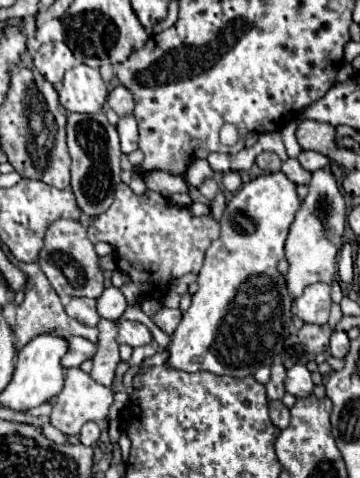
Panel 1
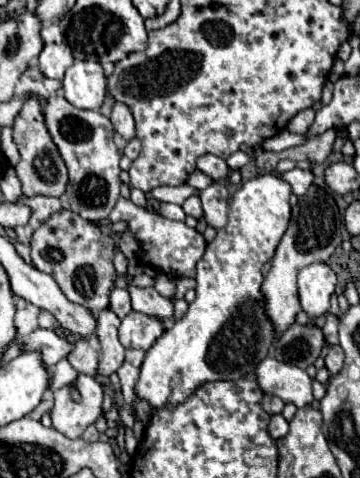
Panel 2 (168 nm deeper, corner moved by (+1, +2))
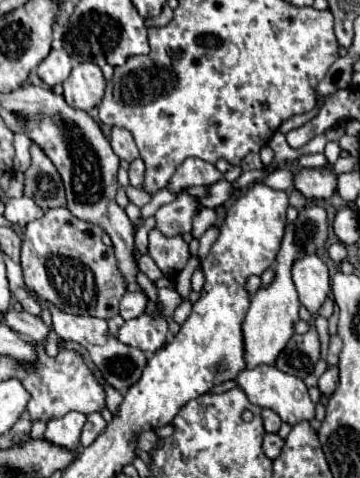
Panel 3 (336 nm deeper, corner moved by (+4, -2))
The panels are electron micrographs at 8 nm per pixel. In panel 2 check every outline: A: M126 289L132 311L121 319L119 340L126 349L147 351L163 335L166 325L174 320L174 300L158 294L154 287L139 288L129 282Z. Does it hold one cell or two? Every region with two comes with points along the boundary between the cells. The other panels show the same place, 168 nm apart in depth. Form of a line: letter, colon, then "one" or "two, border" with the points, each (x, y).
A: two, border (132, 311), (136, 310), (150, 315), (166, 324)

